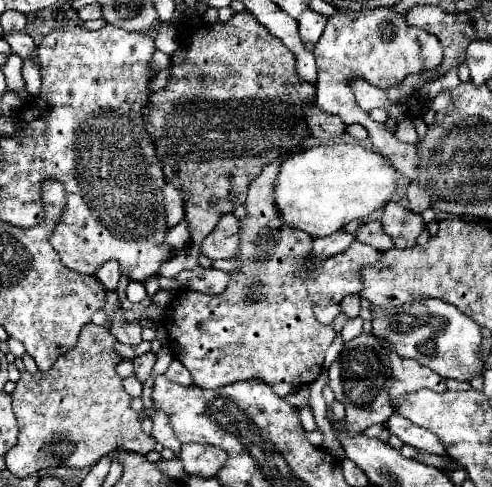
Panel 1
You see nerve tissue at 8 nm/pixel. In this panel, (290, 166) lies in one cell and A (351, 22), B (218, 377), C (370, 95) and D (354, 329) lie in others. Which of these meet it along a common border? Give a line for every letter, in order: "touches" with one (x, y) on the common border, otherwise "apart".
A: touches (389, 160)
B: touches (276, 205)
C: apart
D: apart

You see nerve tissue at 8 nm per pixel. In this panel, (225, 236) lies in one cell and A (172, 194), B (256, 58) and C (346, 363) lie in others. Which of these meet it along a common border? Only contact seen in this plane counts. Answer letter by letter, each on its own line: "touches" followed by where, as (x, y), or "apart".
A: apart
B: touches (214, 227)
C: apart

